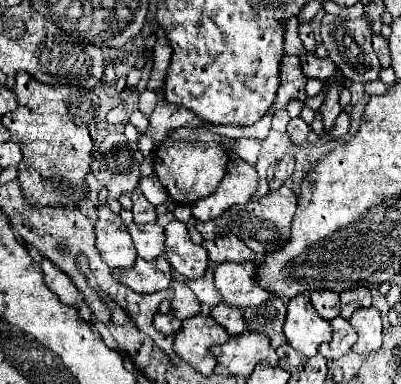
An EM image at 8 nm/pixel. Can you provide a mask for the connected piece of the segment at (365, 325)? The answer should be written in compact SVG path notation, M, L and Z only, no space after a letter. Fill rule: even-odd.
M375 306L357 308L349 322L359 336L353 344L353 352L369 354L381 346L381 314Z

